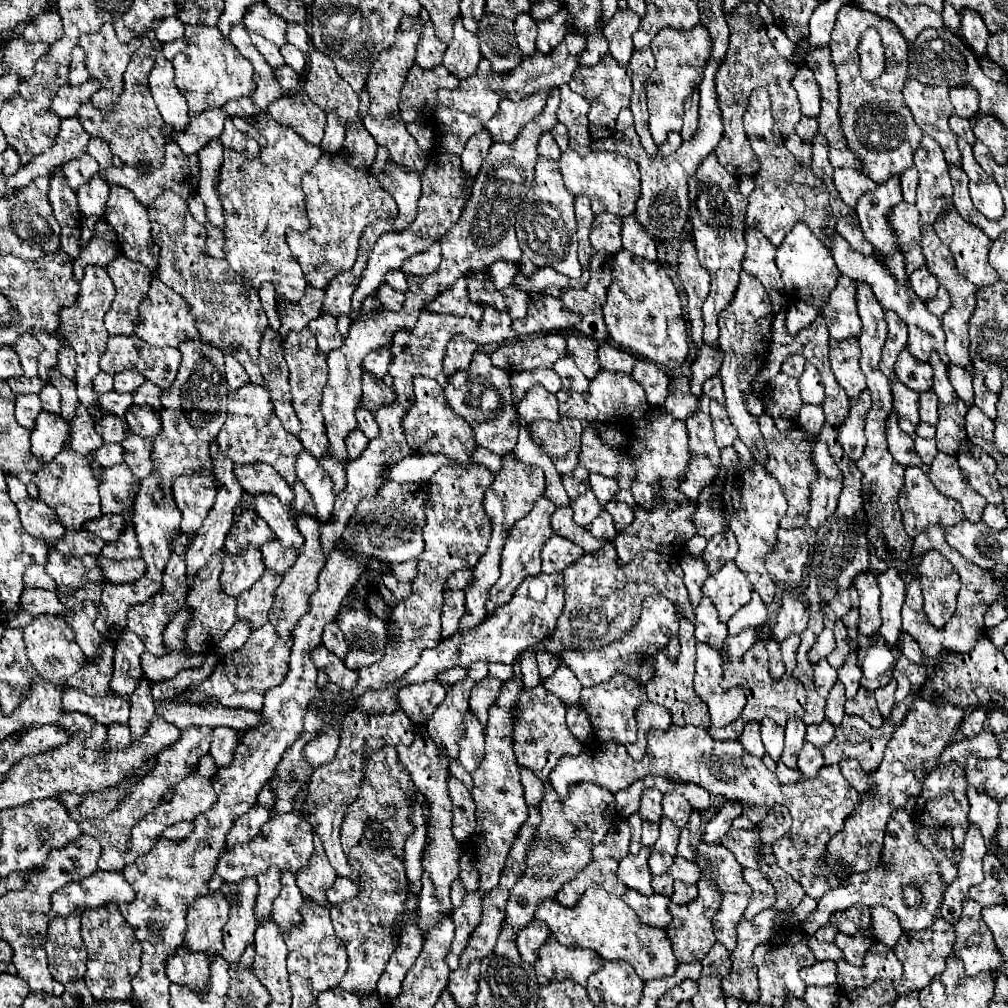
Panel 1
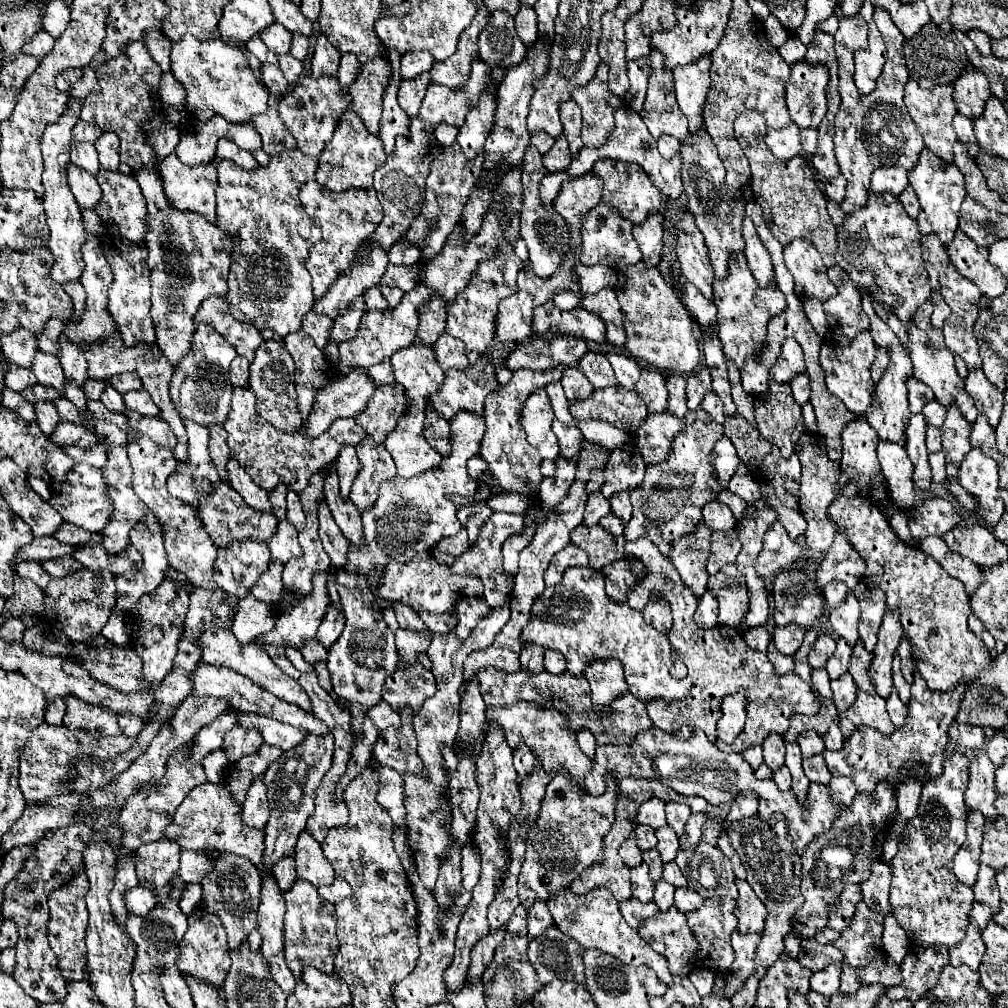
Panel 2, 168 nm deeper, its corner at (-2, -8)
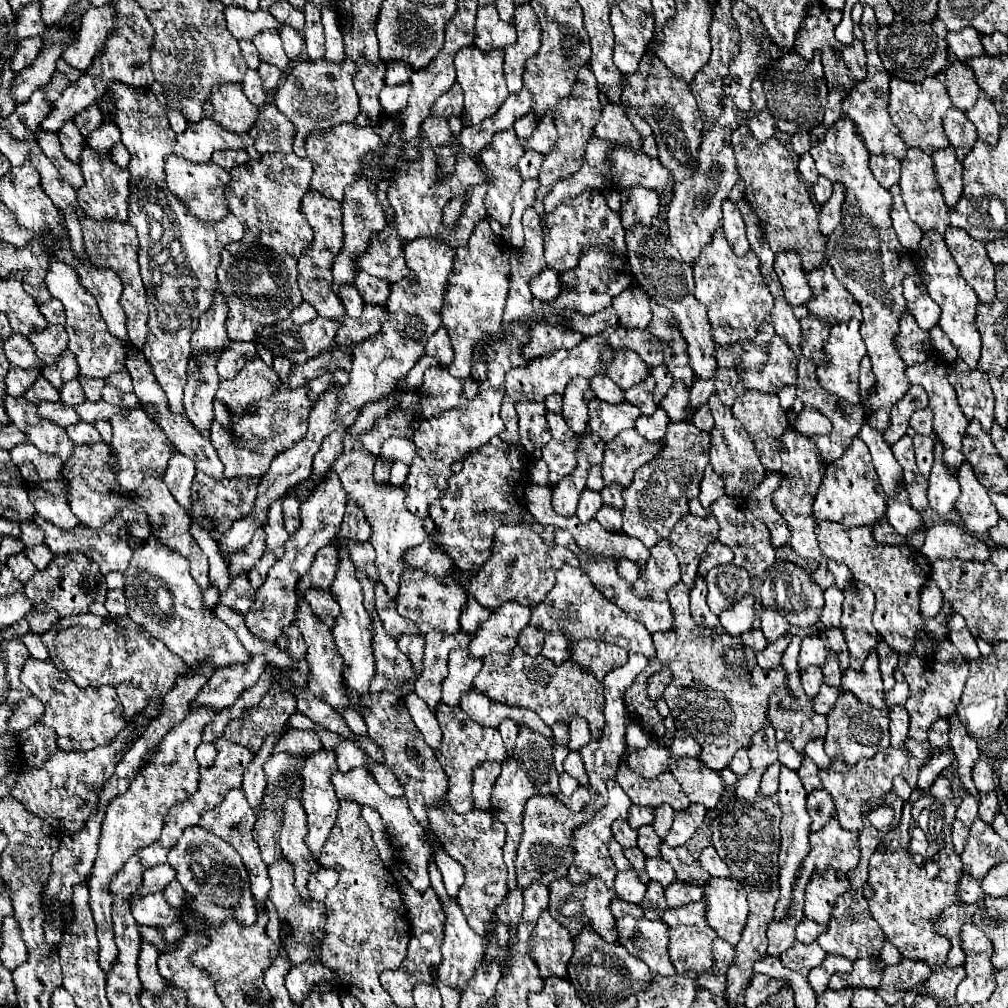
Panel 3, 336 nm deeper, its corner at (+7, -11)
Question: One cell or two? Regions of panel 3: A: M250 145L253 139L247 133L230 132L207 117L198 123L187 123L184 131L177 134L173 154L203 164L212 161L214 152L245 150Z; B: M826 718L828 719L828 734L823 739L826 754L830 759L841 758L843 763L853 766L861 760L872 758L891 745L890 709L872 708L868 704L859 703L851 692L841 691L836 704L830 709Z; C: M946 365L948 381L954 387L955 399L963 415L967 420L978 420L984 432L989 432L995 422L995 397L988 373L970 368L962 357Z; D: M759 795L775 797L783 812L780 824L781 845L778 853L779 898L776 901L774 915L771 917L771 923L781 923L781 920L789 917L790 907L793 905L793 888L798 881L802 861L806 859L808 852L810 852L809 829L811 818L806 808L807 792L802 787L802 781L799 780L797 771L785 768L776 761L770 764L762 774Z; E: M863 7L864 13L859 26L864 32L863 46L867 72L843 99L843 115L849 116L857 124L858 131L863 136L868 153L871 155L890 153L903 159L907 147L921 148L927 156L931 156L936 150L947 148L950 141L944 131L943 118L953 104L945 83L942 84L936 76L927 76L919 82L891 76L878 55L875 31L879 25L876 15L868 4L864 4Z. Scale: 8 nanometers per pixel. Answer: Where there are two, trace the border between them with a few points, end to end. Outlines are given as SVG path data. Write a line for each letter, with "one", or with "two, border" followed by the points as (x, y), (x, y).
A: one
B: one
C: one
D: two, border (781, 766), (778, 781), (775, 796)
E: two, border (891, 76), (888, 82), (887, 111), (892, 123), (898, 130), (898, 135), (907, 146)

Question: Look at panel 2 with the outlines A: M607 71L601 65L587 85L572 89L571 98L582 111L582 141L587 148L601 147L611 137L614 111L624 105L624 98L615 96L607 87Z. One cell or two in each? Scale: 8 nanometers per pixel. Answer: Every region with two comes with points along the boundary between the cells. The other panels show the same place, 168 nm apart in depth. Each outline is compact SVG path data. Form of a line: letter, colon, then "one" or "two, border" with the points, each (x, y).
A: one

